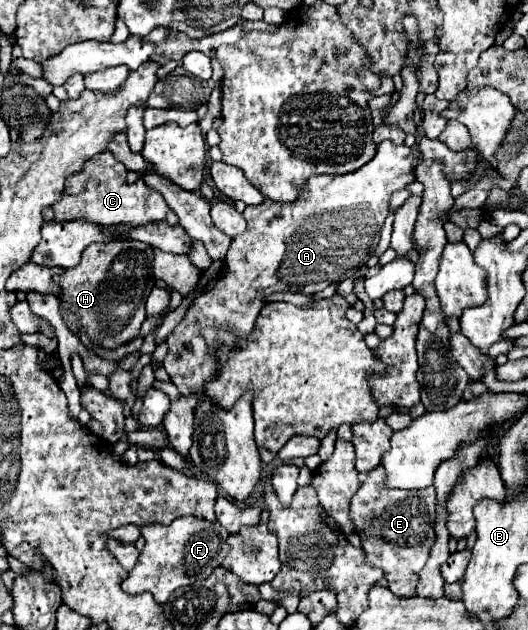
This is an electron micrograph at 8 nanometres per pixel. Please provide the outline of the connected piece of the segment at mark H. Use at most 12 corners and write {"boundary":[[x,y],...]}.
{"boundary":[[87,246],[55,276],[67,328],[107,350],[135,338],[153,248]]}

